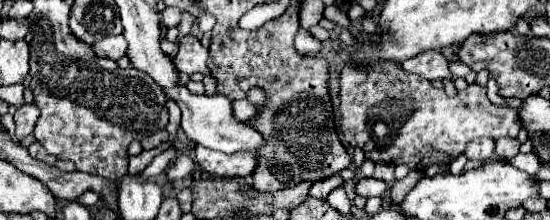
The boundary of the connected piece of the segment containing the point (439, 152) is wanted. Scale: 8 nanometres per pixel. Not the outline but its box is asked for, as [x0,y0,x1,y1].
[340,62,520,170]

